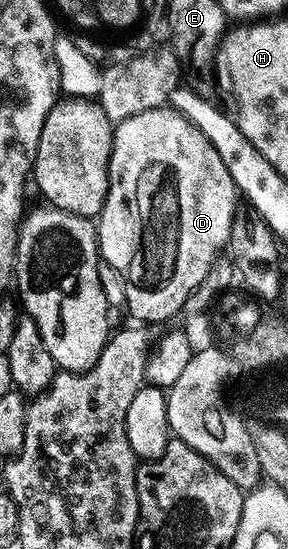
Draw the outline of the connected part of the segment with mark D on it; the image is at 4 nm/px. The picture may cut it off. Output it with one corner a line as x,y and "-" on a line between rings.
169,105
154,107
150,111
136,113
115,126
114,144
110,150
110,184
102,211
96,216
96,230
101,258
108,265
112,265
112,269
116,269
116,273
120,273
120,277
124,281
125,310
127,312
131,311
136,318
143,319
146,323
162,323
165,319
170,319
174,314
179,314
183,310
188,297
204,281
214,260
219,258
221,251
218,250
221,247
223,250
230,242
230,230
236,210
234,195
236,196
236,188
224,161
220,161
220,153
216,153
216,149
208,141
208,137
204,137
204,133
192,121
188,121
173,107

